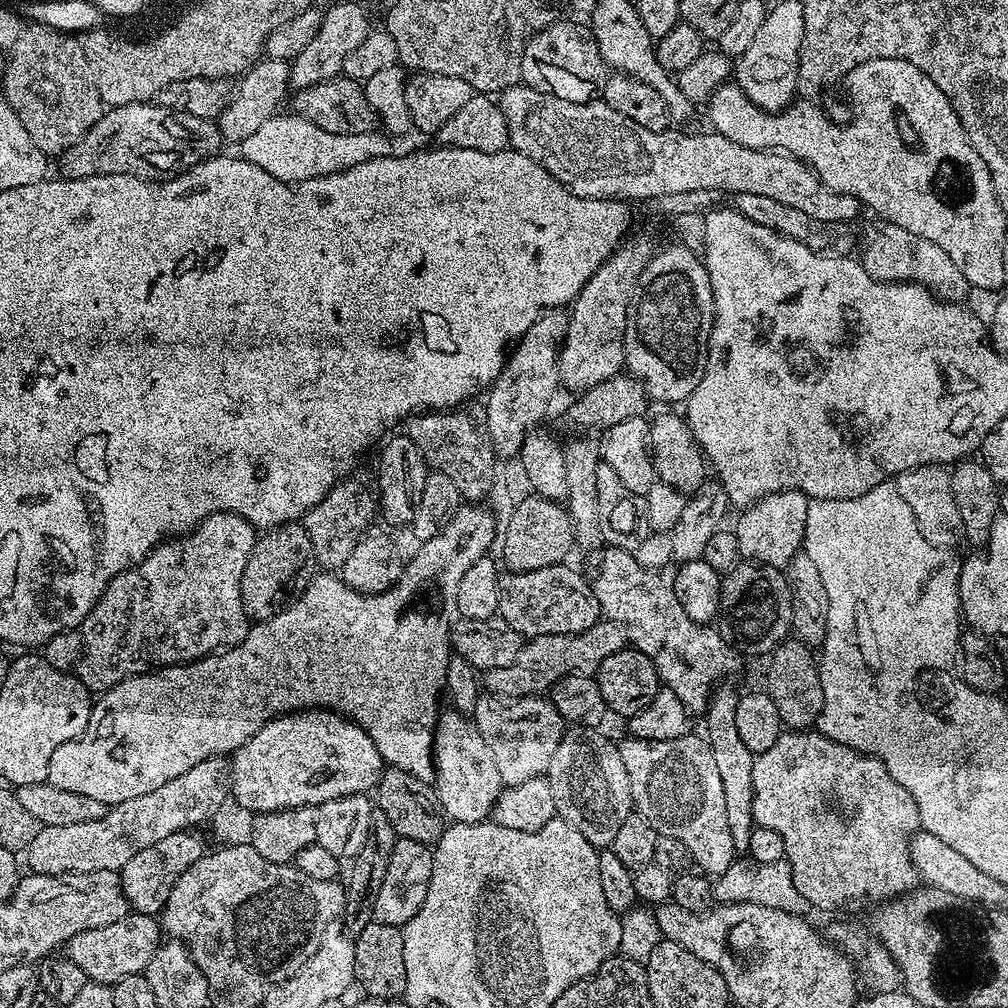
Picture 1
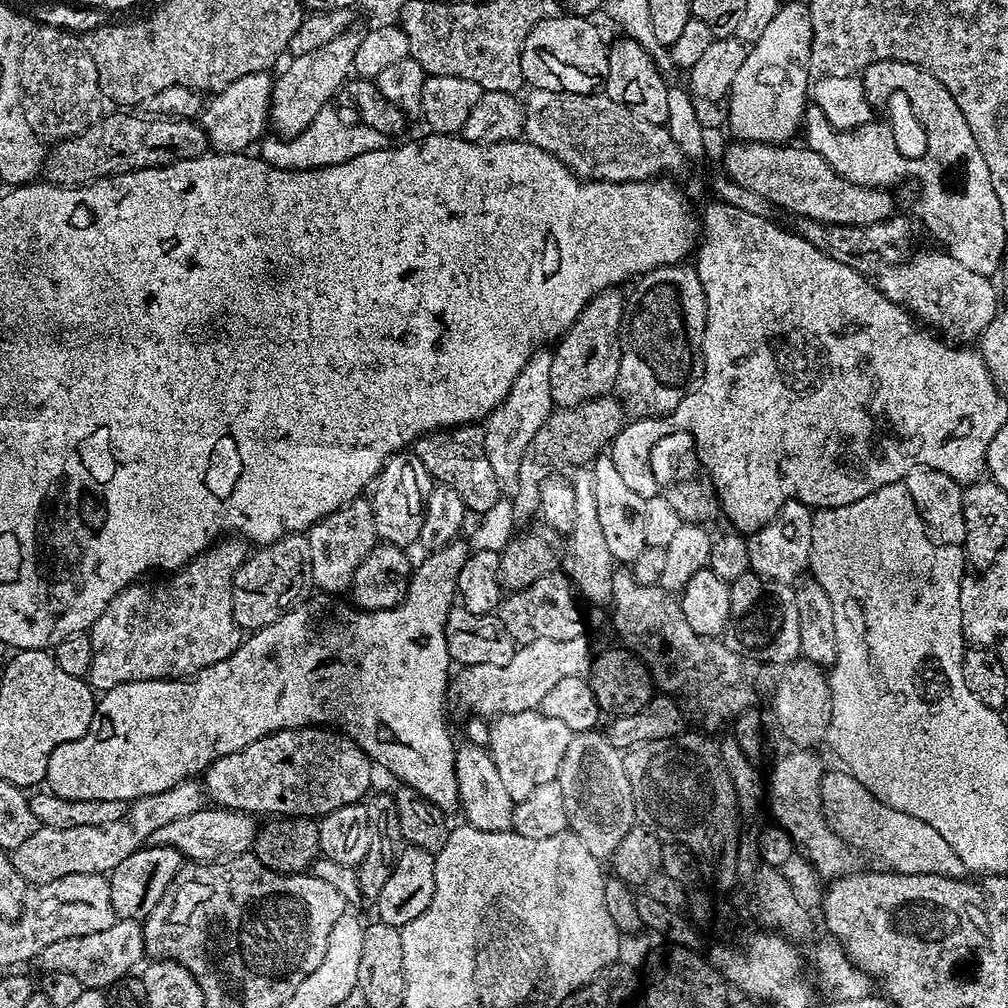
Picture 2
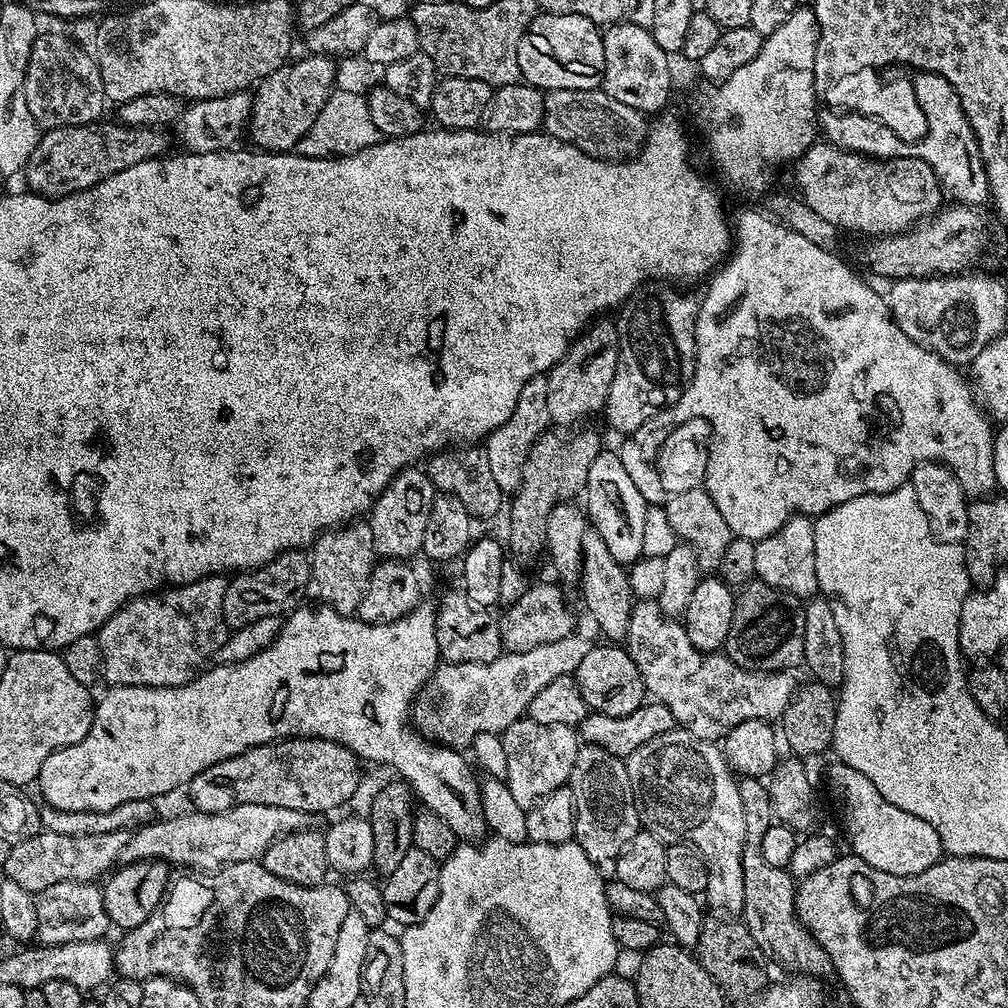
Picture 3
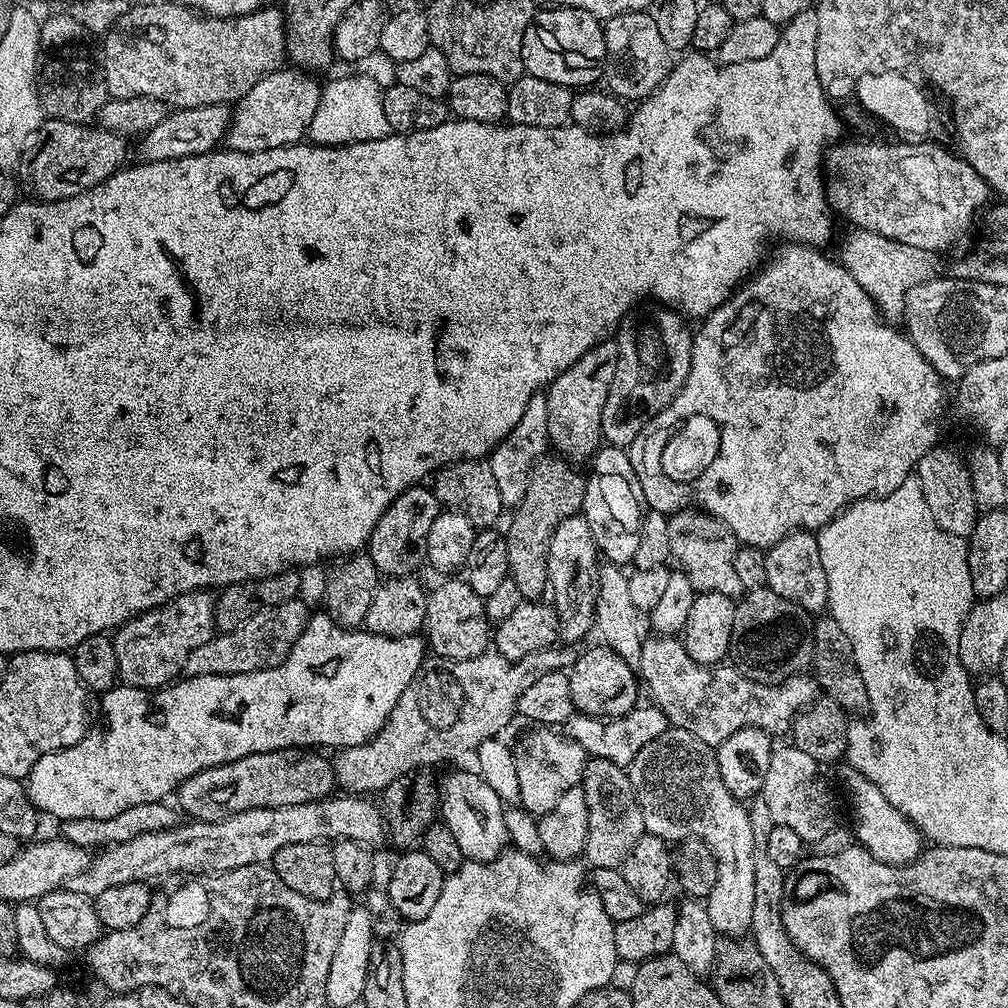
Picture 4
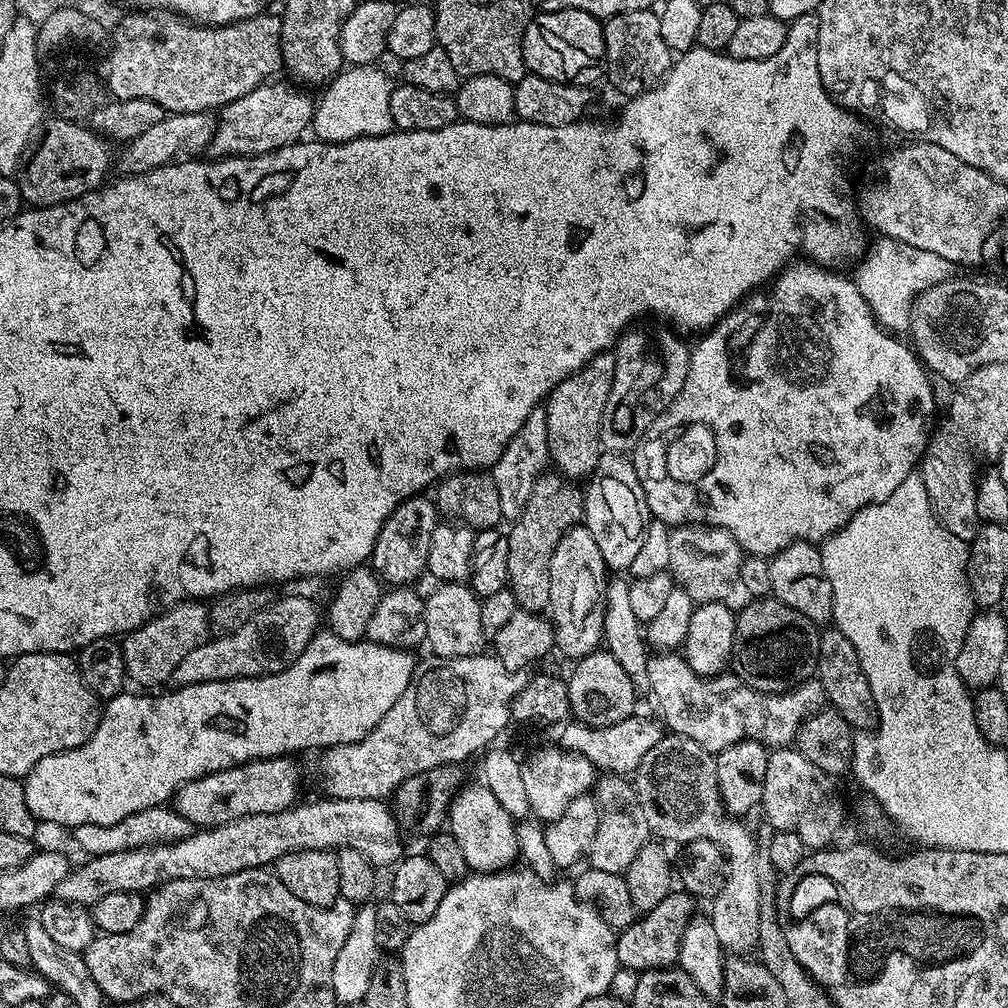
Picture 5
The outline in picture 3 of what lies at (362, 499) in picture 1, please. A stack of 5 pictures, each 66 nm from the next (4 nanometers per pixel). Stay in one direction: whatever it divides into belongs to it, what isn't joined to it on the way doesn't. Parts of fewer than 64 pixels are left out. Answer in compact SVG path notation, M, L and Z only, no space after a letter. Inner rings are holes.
M352 522L347 526L321 532L310 548L312 584L323 603L338 614L355 617L368 585L372 565L378 557L372 547L372 531L367 522Z

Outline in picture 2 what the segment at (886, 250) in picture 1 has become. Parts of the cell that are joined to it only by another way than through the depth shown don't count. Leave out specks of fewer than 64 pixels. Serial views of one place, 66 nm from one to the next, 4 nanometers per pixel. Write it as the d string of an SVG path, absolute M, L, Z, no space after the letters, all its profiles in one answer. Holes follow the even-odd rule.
M917 251L898 264L887 265L874 283L883 296L908 309L921 325L935 330L945 341L979 341L998 311L993 281L982 274L974 274L974 270L966 270L958 258L947 252L936 251Z

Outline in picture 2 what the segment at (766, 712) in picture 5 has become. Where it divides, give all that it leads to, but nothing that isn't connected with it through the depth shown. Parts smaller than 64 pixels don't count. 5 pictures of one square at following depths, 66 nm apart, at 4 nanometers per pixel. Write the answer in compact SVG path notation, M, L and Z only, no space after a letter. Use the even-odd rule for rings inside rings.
M617 570L612 587L612 624L621 636L623 647L631 650L644 663L653 685L663 695L675 697L677 701L688 699L687 707L696 711L700 724L704 728L720 728L724 723L735 721L737 716L748 712L761 703L760 695L771 689L773 677L768 677L769 669L757 660L747 660L724 644L723 639L694 634L690 622L682 614L679 603L663 588L654 584L643 584L632 577L631 571Z

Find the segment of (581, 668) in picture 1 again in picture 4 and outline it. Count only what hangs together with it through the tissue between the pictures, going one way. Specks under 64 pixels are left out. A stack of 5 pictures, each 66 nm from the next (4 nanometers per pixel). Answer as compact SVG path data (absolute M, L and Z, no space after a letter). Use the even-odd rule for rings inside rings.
M560 647L543 648L513 661L485 654L469 660L436 658L433 664L425 663L410 686L402 690L402 698L398 698L379 734L365 744L339 749L331 757L337 785L348 794L380 794L394 778L432 766L428 764L475 753L480 743L501 735L500 731L517 715L518 698L532 682L542 674L571 665L574 652Z

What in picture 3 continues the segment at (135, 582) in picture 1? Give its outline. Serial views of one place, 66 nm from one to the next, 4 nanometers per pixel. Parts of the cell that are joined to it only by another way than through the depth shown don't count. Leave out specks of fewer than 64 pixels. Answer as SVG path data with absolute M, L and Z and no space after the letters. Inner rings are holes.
M223 575L204 576L193 584L165 588L122 605L98 633L103 683L121 688L173 688L187 684L228 641L230 629L222 614L227 585Z

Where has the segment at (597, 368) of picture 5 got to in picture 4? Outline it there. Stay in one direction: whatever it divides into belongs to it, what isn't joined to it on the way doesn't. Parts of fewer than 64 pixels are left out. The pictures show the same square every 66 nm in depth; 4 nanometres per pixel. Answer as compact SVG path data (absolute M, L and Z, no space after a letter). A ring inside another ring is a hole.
M609 338L582 354L574 366L559 372L555 380L547 385L548 397L548 438L551 447L565 461L591 461L602 444L602 406L606 406L606 394L614 382L614 370L618 366L618 346Z

